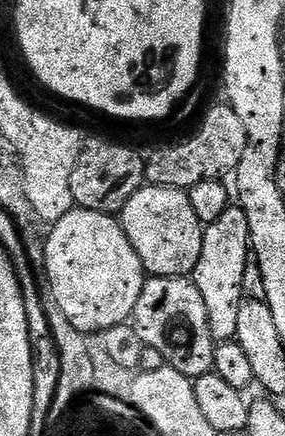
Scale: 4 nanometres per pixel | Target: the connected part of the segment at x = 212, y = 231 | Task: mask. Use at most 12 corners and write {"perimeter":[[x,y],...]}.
{"perimeter":[[230,205],[205,227],[191,276],[217,343],[237,338],[249,222]]}

